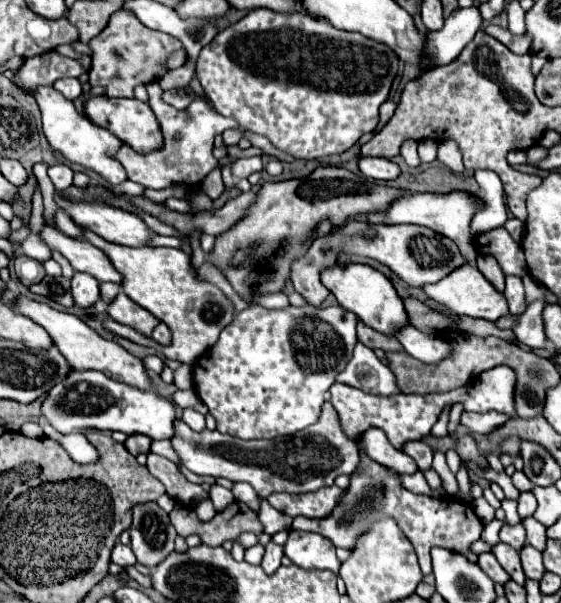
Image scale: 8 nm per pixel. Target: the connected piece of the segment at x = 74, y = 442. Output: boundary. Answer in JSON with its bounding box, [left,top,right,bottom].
[43,425,97,465]

